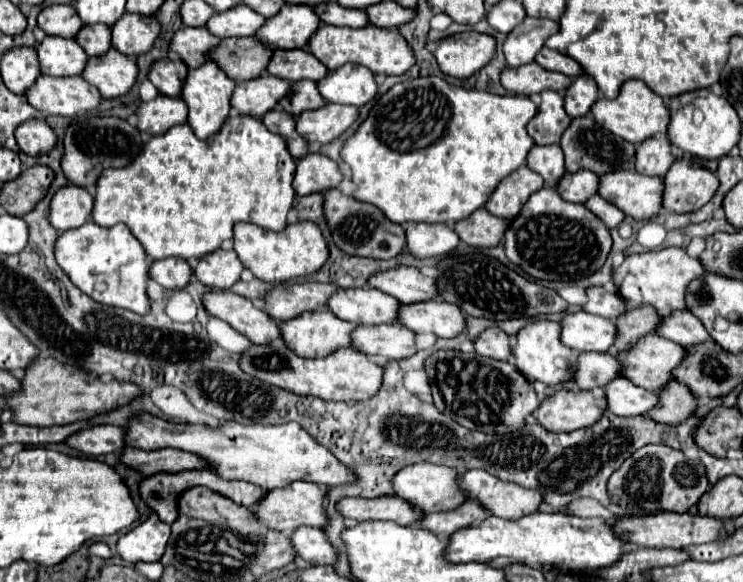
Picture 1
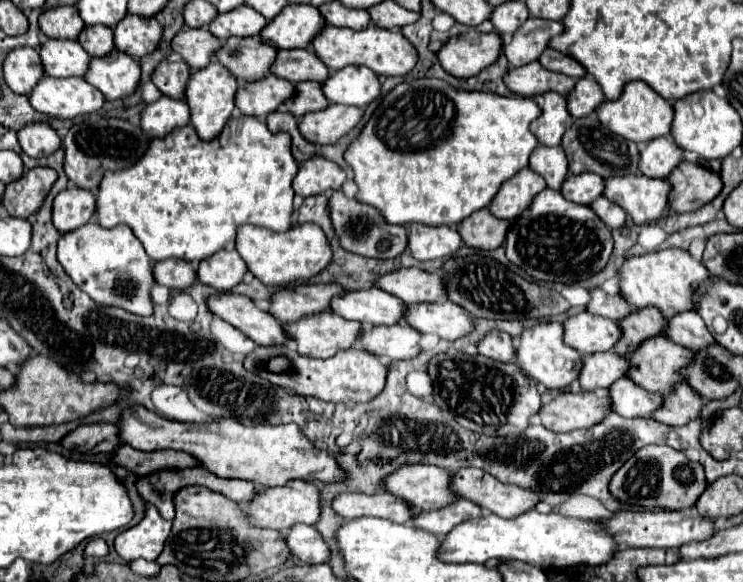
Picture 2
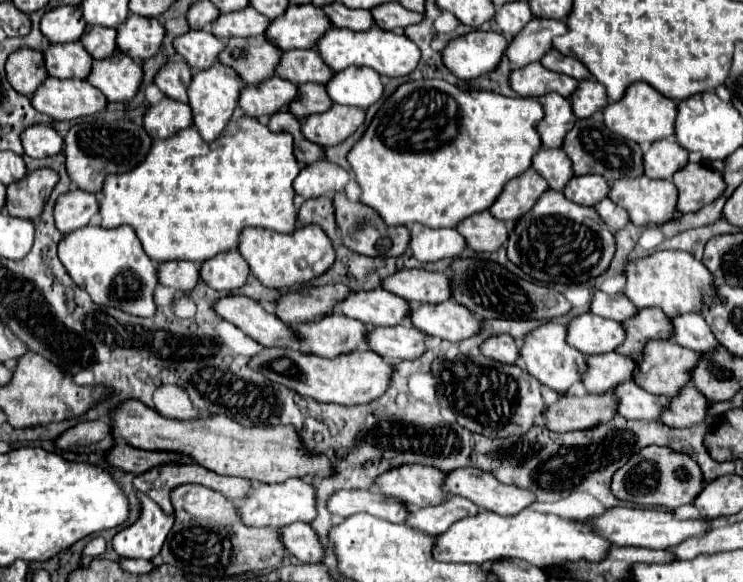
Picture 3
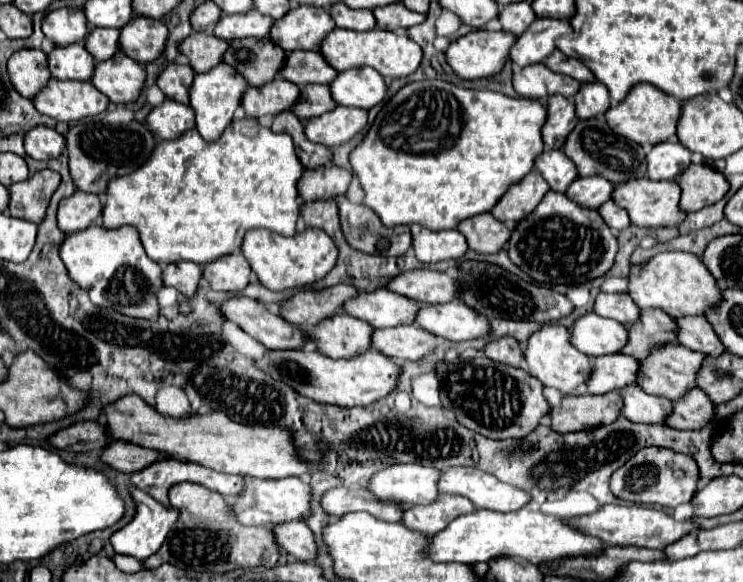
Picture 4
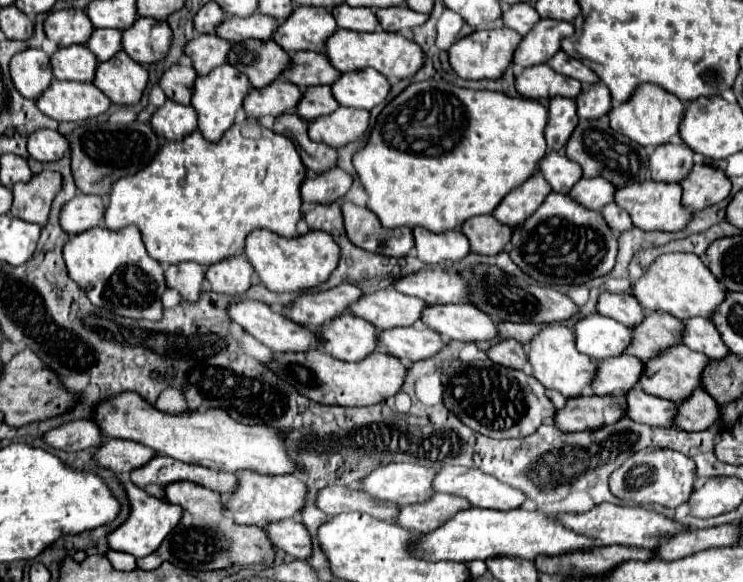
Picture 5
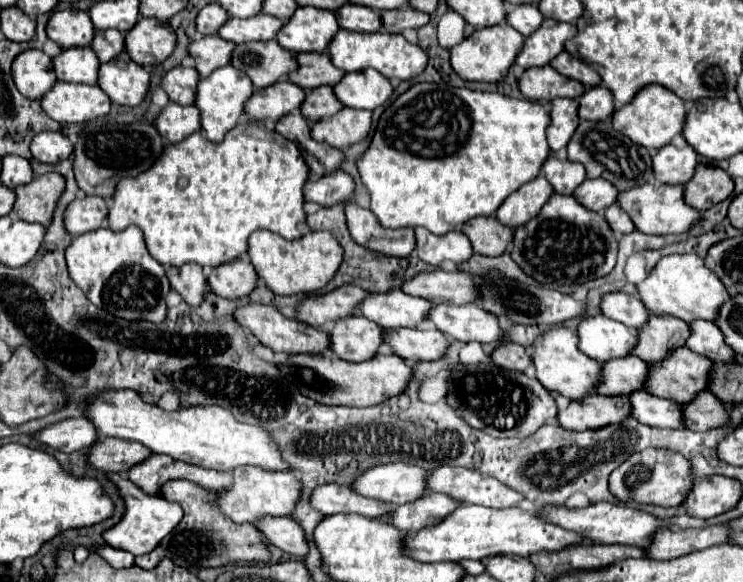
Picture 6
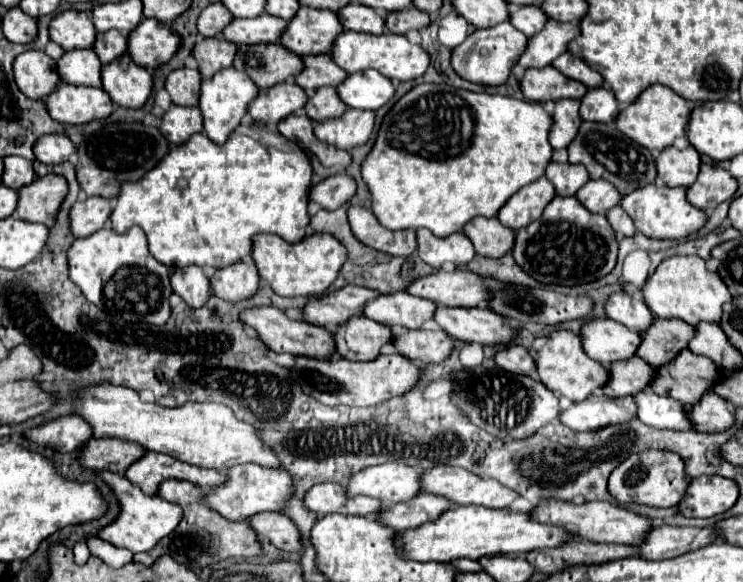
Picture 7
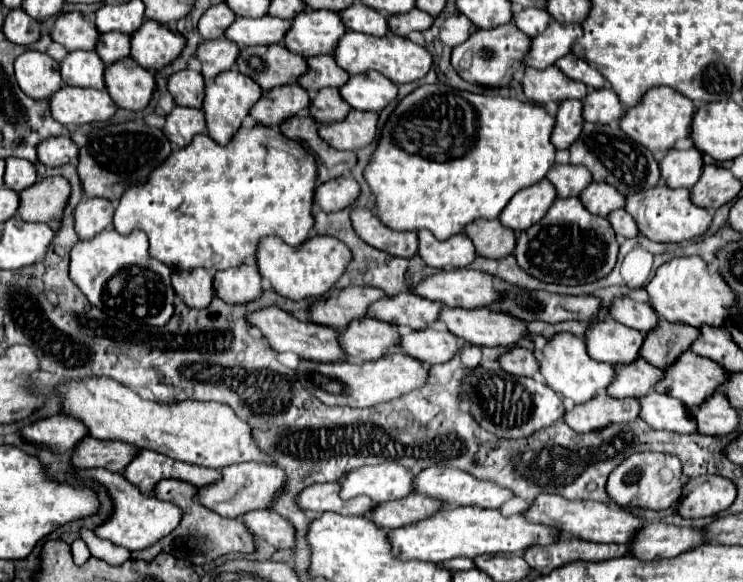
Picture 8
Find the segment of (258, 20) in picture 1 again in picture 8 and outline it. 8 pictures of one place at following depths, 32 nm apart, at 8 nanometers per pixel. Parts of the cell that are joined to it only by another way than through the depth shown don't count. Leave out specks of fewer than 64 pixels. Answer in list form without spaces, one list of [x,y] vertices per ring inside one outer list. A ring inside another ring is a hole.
[[[266,16],[266,18],[258,18],[258,20],[238,18],[226,30],[224,36],[228,40],[236,42],[240,48],[260,46],[260,44],[270,46],[270,44],[282,44],[290,26],[292,26],[290,20],[282,20],[282,18],[274,18],[274,16]]]

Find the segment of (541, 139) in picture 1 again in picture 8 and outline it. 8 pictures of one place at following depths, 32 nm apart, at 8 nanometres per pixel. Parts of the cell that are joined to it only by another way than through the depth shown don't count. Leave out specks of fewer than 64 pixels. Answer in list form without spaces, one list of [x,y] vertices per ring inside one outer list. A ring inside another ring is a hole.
[[[566,100],[558,104],[558,114],[556,114],[556,126],[552,134],[552,142],[558,150],[570,148],[576,140],[578,134],[582,134],[582,102],[580,100]]]

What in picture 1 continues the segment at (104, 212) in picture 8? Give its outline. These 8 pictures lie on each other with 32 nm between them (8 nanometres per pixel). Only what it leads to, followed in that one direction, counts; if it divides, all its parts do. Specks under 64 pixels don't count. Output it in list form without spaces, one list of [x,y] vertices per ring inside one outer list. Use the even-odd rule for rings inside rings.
[[[68,184],[66,188],[58,190],[50,204],[50,222],[56,230],[66,232],[86,224],[92,216],[94,196],[80,188]]]

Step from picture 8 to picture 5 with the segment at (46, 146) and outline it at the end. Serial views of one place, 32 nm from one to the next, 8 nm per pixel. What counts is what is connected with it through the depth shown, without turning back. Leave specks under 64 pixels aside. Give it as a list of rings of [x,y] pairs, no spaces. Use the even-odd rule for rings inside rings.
[[[38,130],[30,136],[28,152],[40,162],[56,162],[70,154],[70,142],[66,136],[54,130]]]

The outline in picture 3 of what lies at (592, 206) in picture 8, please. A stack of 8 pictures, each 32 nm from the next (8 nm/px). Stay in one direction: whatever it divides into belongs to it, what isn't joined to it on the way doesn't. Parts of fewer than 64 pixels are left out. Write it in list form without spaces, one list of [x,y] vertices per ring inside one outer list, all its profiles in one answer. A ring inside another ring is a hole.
[[[588,174],[588,176],[574,176],[568,186],[564,196],[576,204],[582,206],[596,206],[604,198],[608,198],[610,184],[598,176],[598,174]]]

